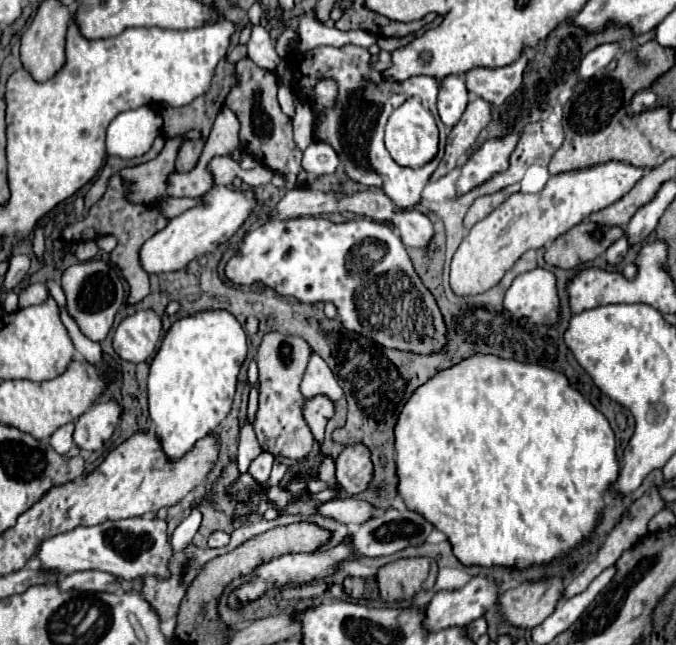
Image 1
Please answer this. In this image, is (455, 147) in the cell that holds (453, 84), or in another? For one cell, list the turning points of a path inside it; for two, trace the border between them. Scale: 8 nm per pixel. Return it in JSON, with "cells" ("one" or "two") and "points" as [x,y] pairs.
{"cells":"two","points":[[450,130],[462,118],[469,102]]}

